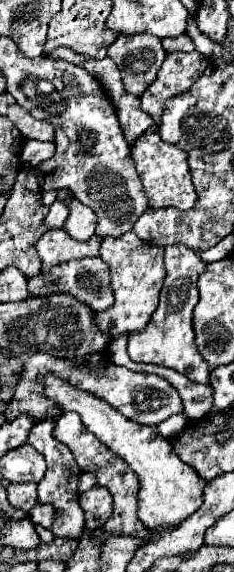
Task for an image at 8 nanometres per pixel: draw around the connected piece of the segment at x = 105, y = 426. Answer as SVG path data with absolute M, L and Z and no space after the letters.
M48 372L44 376L38 376L38 380L44 382L44 396L48 400L58 398L58 406L64 412L78 412L82 424L112 452L116 452L122 460L126 460L138 474L140 480L138 516L152 532L160 532L168 526L180 524L184 518L188 518L192 512L200 508L202 490L208 482L200 480L196 476L196 470L192 466L186 466L176 456L172 444L166 438L162 438L156 428L148 428L144 424L132 424L132 420L116 412L116 408L112 408L98 396L92 396L92 392L80 390L74 384L56 378L56 374Z

